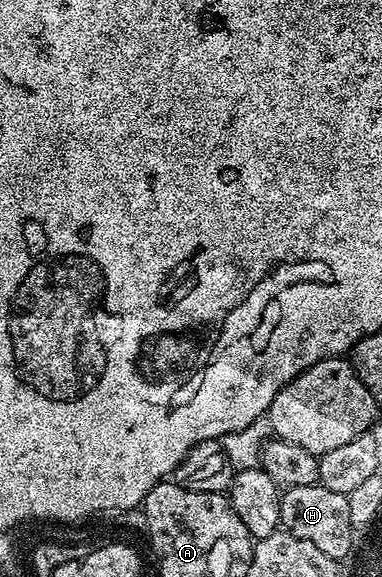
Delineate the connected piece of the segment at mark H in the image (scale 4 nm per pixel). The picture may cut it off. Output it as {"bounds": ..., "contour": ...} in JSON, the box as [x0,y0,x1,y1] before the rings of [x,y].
{"bounds":[280,484,355,560],"contour":[[[323,484],[285,489],[280,502],[280,518],[281,527],[285,531],[304,542],[312,542],[312,546],[328,554],[328,558],[343,560],[355,551],[348,515],[348,498],[344,494],[336,494],[336,490],[328,490]]]}

